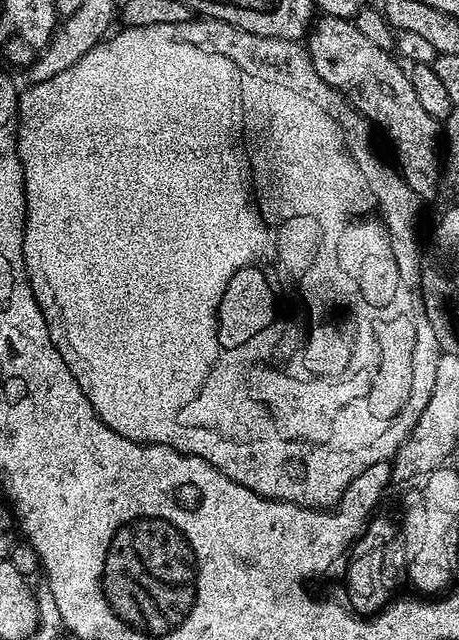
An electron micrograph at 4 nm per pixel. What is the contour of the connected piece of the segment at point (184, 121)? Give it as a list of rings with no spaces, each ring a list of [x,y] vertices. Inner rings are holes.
[[[205,16],[197,20],[181,22],[180,24],[152,24],[151,26],[132,26],[119,29],[119,34],[107,37],[105,40],[93,46],[92,49],[72,68],[60,72],[60,76],[52,76],[52,80],[44,80],[27,85],[27,90],[23,89],[18,96],[18,159],[24,172],[24,188],[26,189],[26,227],[24,228],[24,244],[22,245],[22,259],[26,261],[26,273],[30,275],[30,287],[36,296],[38,306],[42,310],[44,320],[48,324],[48,332],[52,336],[52,344],[64,356],[64,364],[68,364],[68,372],[76,376],[76,384],[84,392],[88,404],[96,412],[99,420],[112,432],[124,436],[133,442],[140,442],[152,446],[167,446],[173,450],[178,450],[182,454],[191,454],[197,458],[202,458],[208,464],[212,464],[224,476],[228,476],[236,484],[248,488],[265,498],[271,498],[277,502],[287,502],[303,506],[309,510],[325,510],[330,508],[330,480],[308,480],[304,476],[304,470],[298,468],[296,454],[290,454],[290,450],[296,446],[328,446],[334,450],[344,452],[357,452],[358,449],[372,444],[378,432],[373,426],[374,417],[362,414],[362,384],[353,382],[356,374],[360,372],[362,378],[362,358],[366,358],[366,352],[362,348],[376,346],[372,334],[364,328],[362,324],[376,324],[376,318],[380,314],[392,314],[400,318],[400,324],[408,318],[414,328],[418,328],[418,336],[422,338],[424,330],[428,328],[428,342],[436,344],[435,333],[432,332],[432,325],[425,315],[424,300],[421,296],[422,272],[424,262],[422,262],[422,250],[418,247],[418,205],[420,199],[412,188],[402,179],[402,175],[389,161],[385,162],[380,155],[374,151],[374,146],[370,143],[371,123],[367,122],[337,90],[332,89],[320,76],[316,76],[316,68],[310,59],[310,53],[305,45],[298,42],[289,42],[283,38],[265,38],[256,36],[252,32],[244,32],[227,22],[218,22],[214,18]],[[334,426],[343,426],[350,430],[353,426],[358,426],[359,438],[335,438]]]

